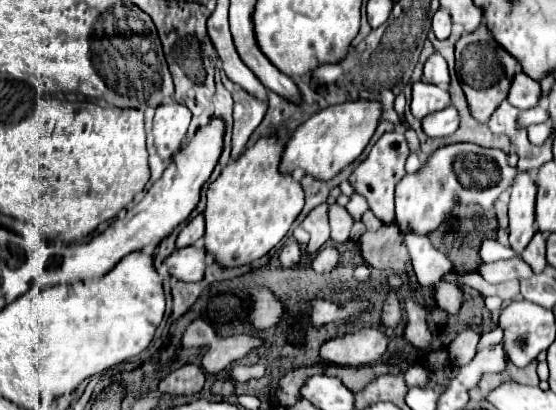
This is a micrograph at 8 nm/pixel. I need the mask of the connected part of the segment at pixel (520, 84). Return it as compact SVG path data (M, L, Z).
M522 73L514 75L508 91L508 103L512 103L518 109L530 109L538 105L538 95L540 95L538 83L534 83L530 77Z

